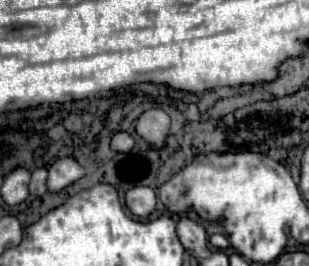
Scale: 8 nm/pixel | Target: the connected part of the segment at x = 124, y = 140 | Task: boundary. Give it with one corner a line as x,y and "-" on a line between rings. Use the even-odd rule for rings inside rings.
118,132
112,137
110,147
118,152
129,152
134,144
134,139
128,133

